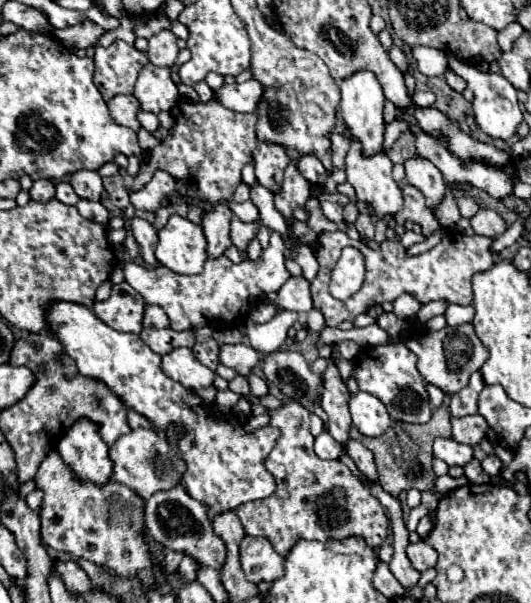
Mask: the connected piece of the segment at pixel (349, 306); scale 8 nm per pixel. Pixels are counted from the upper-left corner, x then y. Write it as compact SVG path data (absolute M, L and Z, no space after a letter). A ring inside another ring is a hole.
M341 230L323 232L323 234L319 234L319 246L315 248L319 272L317 272L315 280L311 282L313 306L323 312L327 326L333 326L333 328L339 326L343 320L355 320L357 314L367 312L367 308L371 308L375 304L395 302L401 294L411 294L421 304L429 304L433 300L445 300L449 304L467 306L473 302L473 292L471 292L473 274L477 274L481 270L489 270L489 266L493 266L497 260L497 252L491 250L491 244L493 244L493 240L487 236L477 236L477 234L467 236L467 234L461 234L459 230L449 230L435 248L431 248L415 258L407 258L405 248L399 242L387 240L381 244L379 250L371 250L363 242L353 242ZM345 246L353 246L363 254L367 272L365 272L361 290L357 294L353 294L351 298L347 298L345 302L341 302L329 294L329 276L331 276L331 270L337 264L341 250Z

